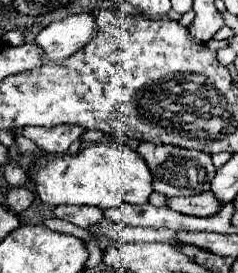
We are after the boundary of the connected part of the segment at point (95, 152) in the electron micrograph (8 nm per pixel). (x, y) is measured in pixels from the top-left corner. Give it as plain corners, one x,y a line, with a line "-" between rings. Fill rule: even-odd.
92,145
78,155
42,157
32,169
36,193
50,205
92,205
100,209
120,207
124,203
144,205
152,195
152,173
146,161
126,145

